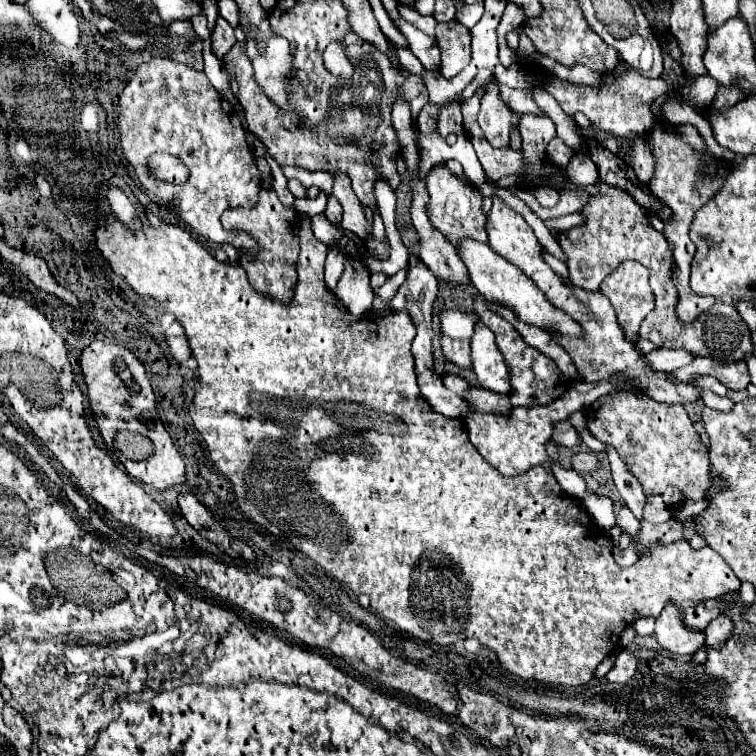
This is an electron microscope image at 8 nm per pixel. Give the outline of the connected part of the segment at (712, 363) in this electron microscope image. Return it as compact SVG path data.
M695 358L693 366L671 372L677 380L689 382L693 374L709 374L721 380L731 390L743 390L751 382L745 360L715 360L715 358Z

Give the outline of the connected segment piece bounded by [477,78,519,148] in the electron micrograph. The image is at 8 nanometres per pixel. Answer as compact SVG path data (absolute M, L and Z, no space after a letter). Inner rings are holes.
M489 80L489 94L481 100L481 110L477 116L477 122L487 138L487 142L493 148L505 148L509 146L509 130L513 124L519 122L519 116L515 116L507 104L501 100L497 90L497 80Z

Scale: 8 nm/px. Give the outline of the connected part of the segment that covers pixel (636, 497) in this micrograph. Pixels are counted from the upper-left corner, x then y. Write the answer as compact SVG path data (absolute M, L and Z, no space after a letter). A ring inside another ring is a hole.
M606 445L606 454L609 462L611 462L611 476L615 480L615 486L621 494L621 498L625 500L625 504L631 508L631 512L643 520L643 508L645 508L645 494L643 494L643 488L639 484L639 480L627 470L625 466L625 460L621 458L617 450L611 445Z

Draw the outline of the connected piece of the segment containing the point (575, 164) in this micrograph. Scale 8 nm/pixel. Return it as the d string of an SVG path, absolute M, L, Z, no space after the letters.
M579 153L575 155L570 163L565 168L567 176L575 182L575 184L581 184L581 186L587 186L587 184L596 184L599 176L595 164L589 157L585 158L585 155Z

